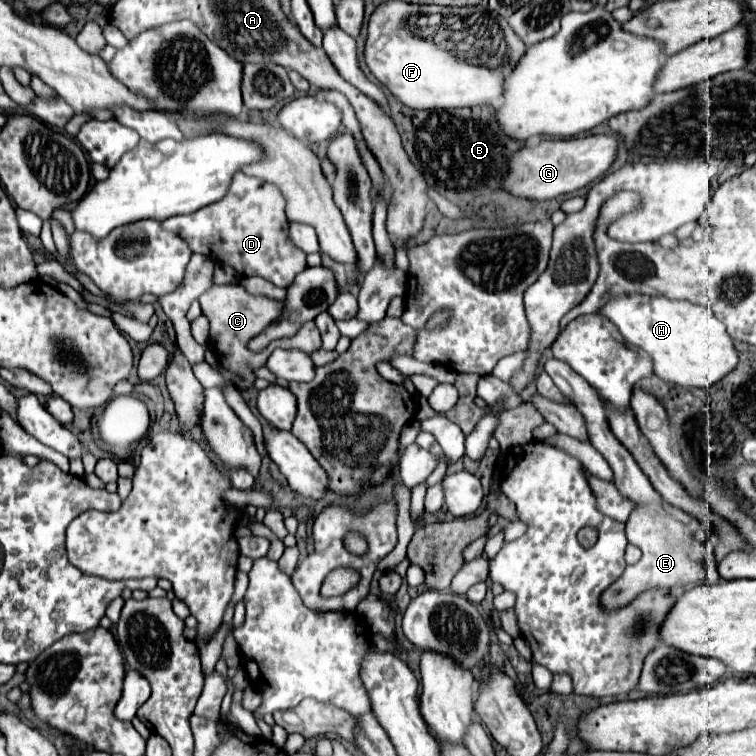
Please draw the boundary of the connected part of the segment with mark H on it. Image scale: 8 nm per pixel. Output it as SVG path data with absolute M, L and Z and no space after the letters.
M624 295L610 299L600 313L620 329L630 345L644 349L652 357L653 371L662 381L708 391L734 371L738 363L732 337L708 307L688 301L670 301L664 297L650 299L644 295Z

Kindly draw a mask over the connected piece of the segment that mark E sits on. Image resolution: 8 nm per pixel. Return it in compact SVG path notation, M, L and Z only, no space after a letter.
M558 359L546 363L546 373L552 377L554 385L576 403L578 411L584 415L590 433L590 443L602 453L602 457L608 461L610 469L614 471L614 485L618 493L636 503L634 511L626 521L626 537L632 545L636 545L642 551L642 557L636 565L628 565L626 571L608 587L608 591L600 595L600 605L614 611L632 603L640 593L650 589L672 589L682 583L704 583L706 565L700 559L694 559L690 555L690 541L694 539L694 533L684 523L668 515L668 511L662 507L662 497L658 495L658 491L652 487L648 477L640 471L630 451L612 435L596 389L586 379L576 375L572 367L564 365L564 361Z

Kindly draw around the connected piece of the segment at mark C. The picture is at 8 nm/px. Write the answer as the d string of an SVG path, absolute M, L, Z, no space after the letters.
M214 285L212 289L208 289L206 293L200 295L202 315L208 317L208 321L210 321L210 347L216 353L220 367L236 375L234 383L236 383L238 389L252 387L254 369L264 367L268 355L276 347L284 347L284 349L296 347L296 349L302 349L306 353L314 353L314 351L318 351L322 347L320 332L315 322L309 321L302 326L303 333L302 329L300 329L294 337L272 341L260 353L250 351L248 341L252 337L256 337L260 331L264 331L264 315L270 315L270 303L280 303L280 301L272 301L268 297L262 297L262 295L250 295L250 293L246 293L246 289L242 285Z

